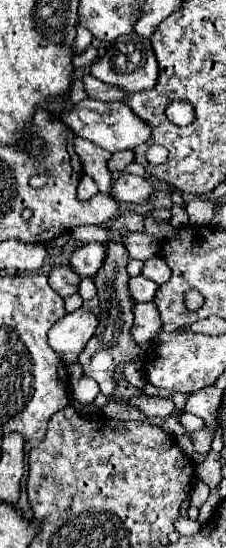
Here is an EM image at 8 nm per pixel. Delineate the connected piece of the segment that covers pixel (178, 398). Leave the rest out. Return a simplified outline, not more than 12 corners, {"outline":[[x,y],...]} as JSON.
{"outline":[[165,391],[163,397],[175,403],[175,415],[179,418],[187,403],[187,393]]}

